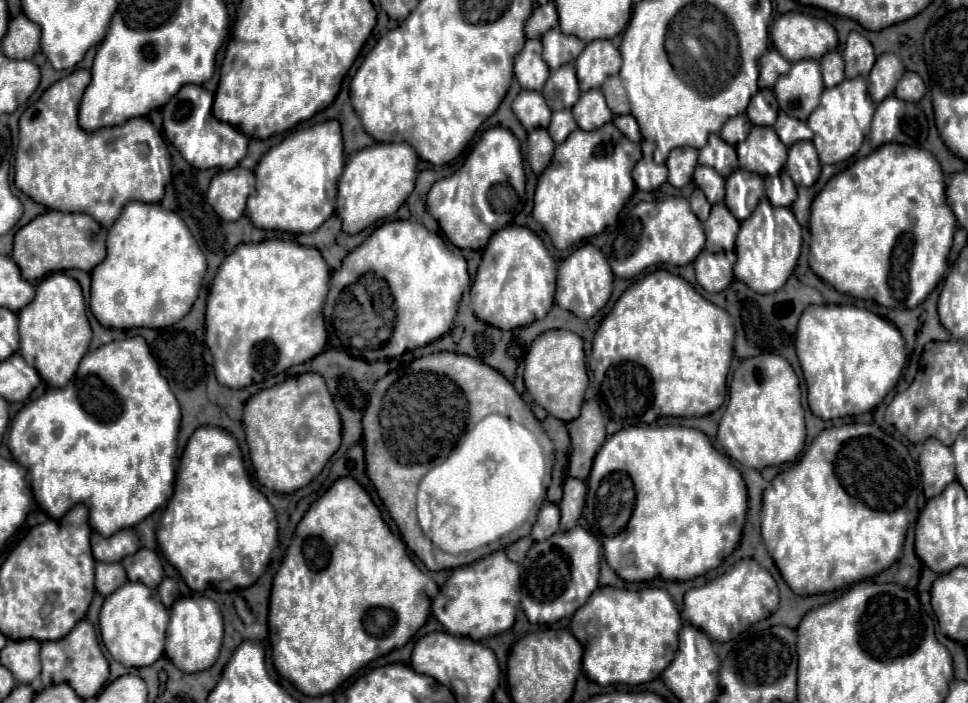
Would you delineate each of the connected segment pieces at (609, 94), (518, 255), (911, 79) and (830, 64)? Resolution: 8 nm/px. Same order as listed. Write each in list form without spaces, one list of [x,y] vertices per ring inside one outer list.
[[[609,76],[603,86],[601,86],[601,92],[607,100],[607,106],[611,108],[611,112],[615,116],[619,114],[629,114],[629,100],[627,100],[627,92],[619,80],[619,76]]]
[[[507,226],[495,232],[483,250],[477,276],[471,286],[475,316],[495,328],[513,330],[547,316],[553,306],[557,262],[549,256],[543,240],[527,226]]]
[[[905,72],[903,80],[895,88],[895,96],[899,96],[899,100],[907,100],[907,102],[919,102],[923,98],[923,94],[925,94],[925,84],[923,84],[921,76],[915,72]]]
[[[829,52],[827,56],[823,56],[821,74],[827,88],[833,88],[835,84],[847,79],[844,73],[844,61],[839,52]]]

